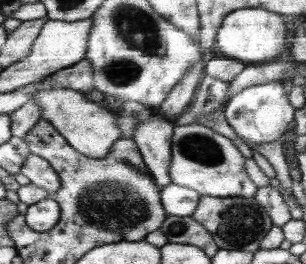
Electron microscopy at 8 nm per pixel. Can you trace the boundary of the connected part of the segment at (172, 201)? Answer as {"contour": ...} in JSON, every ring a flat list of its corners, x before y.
{"contour":[[172,182,162,190,163,202,169,216,194,216,199,209,203,195,195,189]]}

